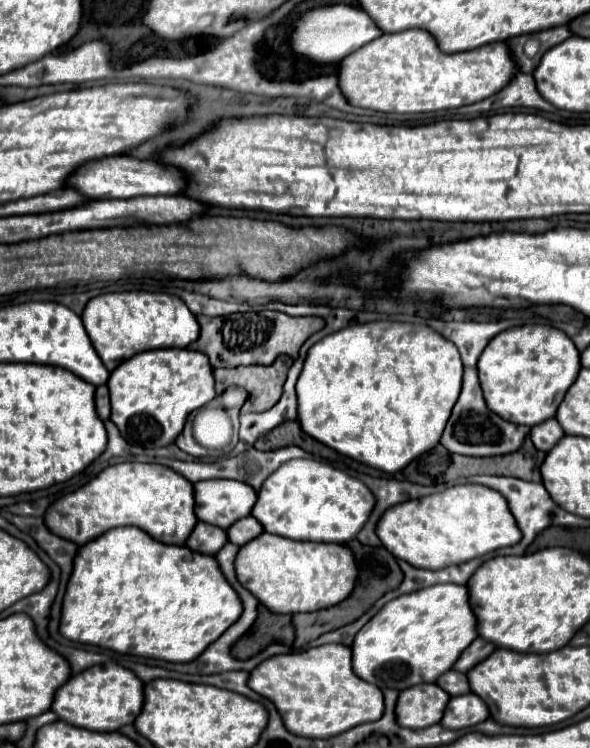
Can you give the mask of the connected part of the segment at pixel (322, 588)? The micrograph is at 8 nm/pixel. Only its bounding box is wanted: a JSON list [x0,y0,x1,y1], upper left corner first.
[235,532,359,614]

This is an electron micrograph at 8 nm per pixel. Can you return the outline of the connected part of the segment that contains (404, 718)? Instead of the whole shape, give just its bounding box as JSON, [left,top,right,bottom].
[397,684,451,730]

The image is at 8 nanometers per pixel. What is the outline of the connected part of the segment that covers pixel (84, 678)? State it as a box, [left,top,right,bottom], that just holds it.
[53,662,143,732]

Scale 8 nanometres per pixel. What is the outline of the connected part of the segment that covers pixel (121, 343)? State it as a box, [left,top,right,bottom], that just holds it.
[81,290,199,372]

